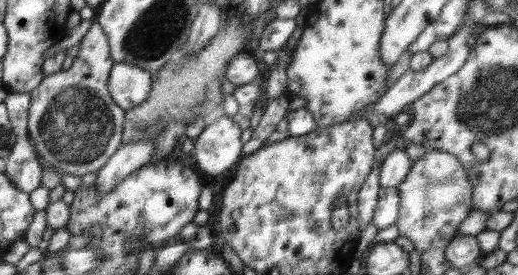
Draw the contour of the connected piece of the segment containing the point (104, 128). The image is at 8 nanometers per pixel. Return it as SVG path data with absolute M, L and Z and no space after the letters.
M94 21L88 33L79 42L78 54L64 69L44 76L44 79L29 94L31 102L28 110L28 135L34 149L49 169L61 174L86 175L96 173L121 146L125 111L114 103L108 89L108 78L115 61L111 58L108 36Z

